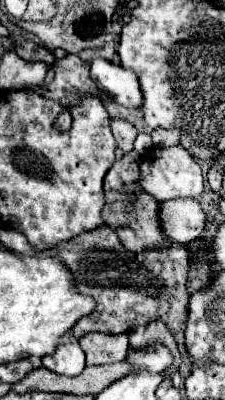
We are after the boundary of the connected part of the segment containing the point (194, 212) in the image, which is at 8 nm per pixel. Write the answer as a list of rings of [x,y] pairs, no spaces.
[[[171,199],[159,203],[159,225],[167,241],[187,245],[201,235],[205,213],[195,199]]]

